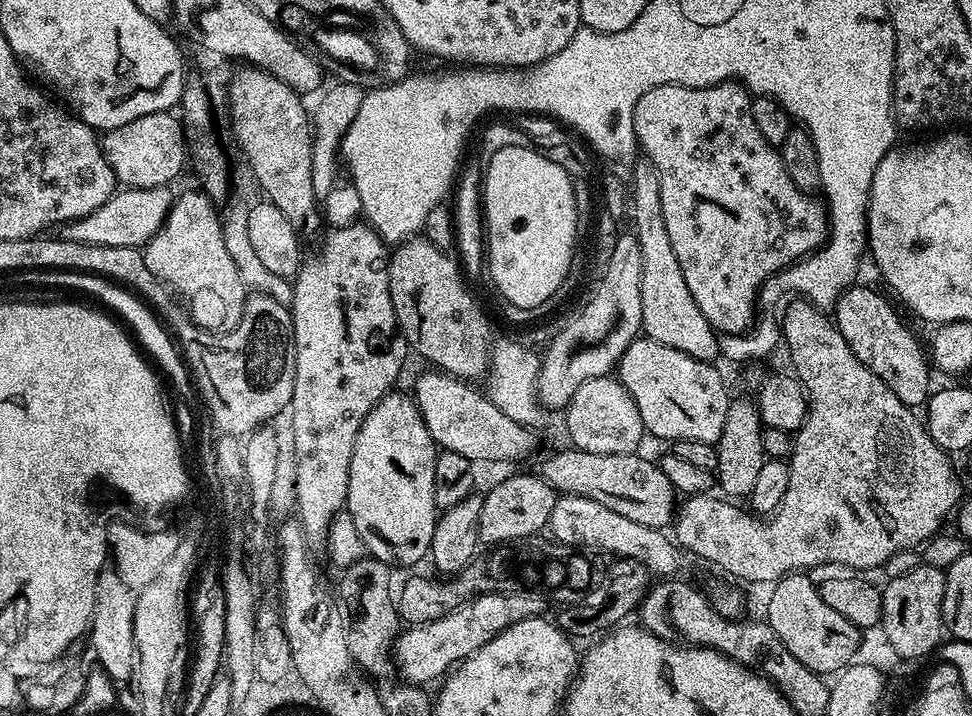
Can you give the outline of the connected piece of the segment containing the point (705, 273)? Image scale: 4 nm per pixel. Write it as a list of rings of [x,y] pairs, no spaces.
[[[725,82],[705,88],[663,84],[651,88],[640,96],[632,119],[639,151],[658,170],[662,188],[662,218],[666,218],[666,231],[670,234],[670,246],[674,246],[674,254],[678,254],[678,266],[682,266],[682,278],[686,278],[686,286],[690,286],[690,294],[694,294],[694,302],[698,302],[698,310],[702,310],[706,322],[710,322],[710,326],[715,328],[717,333],[726,336],[738,336],[747,333],[753,327],[760,287],[766,282],[766,278],[775,276],[783,268],[795,264],[808,253],[815,252],[828,238],[828,213],[825,205],[815,195],[798,190],[798,186],[790,182],[790,174],[786,174],[786,166],[782,162],[779,151],[768,144],[766,138],[762,138],[758,126],[754,126],[752,102],[753,97],[748,89],[739,82]]]

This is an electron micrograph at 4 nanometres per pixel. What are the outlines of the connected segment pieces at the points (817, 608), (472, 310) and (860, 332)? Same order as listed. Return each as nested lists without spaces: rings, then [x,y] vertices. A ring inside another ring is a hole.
[[[803,571],[789,572],[771,585],[766,623],[774,630],[779,647],[794,654],[802,666],[812,672],[836,674],[857,659],[862,632],[854,626],[854,622],[842,618],[838,610],[822,602],[817,581],[808,576],[811,575]]]
[[[413,238],[397,247],[388,261],[388,285],[390,298],[394,302],[396,325],[408,342],[409,349],[416,352],[424,360],[429,360],[433,369],[455,376],[465,382],[476,382],[490,368],[490,349],[494,343],[494,335],[488,329],[488,320],[482,309],[476,305],[474,297],[468,293],[464,285],[465,277],[458,267],[457,261],[448,257],[443,248],[436,248],[426,238]]]
[[[859,286],[847,288],[836,299],[834,323],[842,338],[846,338],[858,362],[862,362],[862,366],[866,366],[874,374],[878,374],[878,378],[882,378],[882,382],[890,386],[893,394],[907,408],[916,410],[927,405],[930,389],[933,387],[932,380],[928,377],[930,360],[926,355],[925,345],[923,348],[916,341],[915,334],[904,325],[903,318],[892,309],[893,301],[885,296],[872,288]]]

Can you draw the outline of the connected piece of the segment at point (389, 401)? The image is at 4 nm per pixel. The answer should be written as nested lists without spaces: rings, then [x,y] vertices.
[[[393,390],[381,398],[374,410],[364,419],[354,442],[354,454],[350,458],[350,486],[346,510],[362,534],[367,555],[381,560],[389,566],[408,564],[414,566],[429,555],[431,539],[434,536],[438,509],[434,502],[434,462],[438,445],[432,440],[426,422],[416,408],[411,395],[403,396],[400,390]]]

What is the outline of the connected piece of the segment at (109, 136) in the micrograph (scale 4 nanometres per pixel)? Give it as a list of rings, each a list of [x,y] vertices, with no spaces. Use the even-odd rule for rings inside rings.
[[[171,111],[146,114],[103,133],[104,157],[124,188],[162,188],[186,168],[186,129]]]

